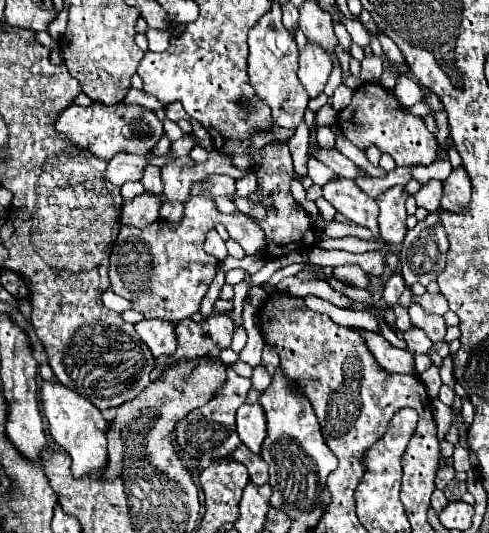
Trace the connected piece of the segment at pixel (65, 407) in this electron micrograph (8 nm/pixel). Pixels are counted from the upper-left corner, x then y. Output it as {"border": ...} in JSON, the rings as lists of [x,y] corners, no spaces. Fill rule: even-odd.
{"border":[[[44,381],[40,387],[40,399],[42,399],[42,413],[48,421],[48,431],[54,437],[54,441],[68,451],[72,457],[72,473],[74,477],[82,477],[92,471],[102,471],[106,467],[106,427],[102,413],[94,407],[92,401],[82,399],[68,387],[64,387],[58,381]]]}

